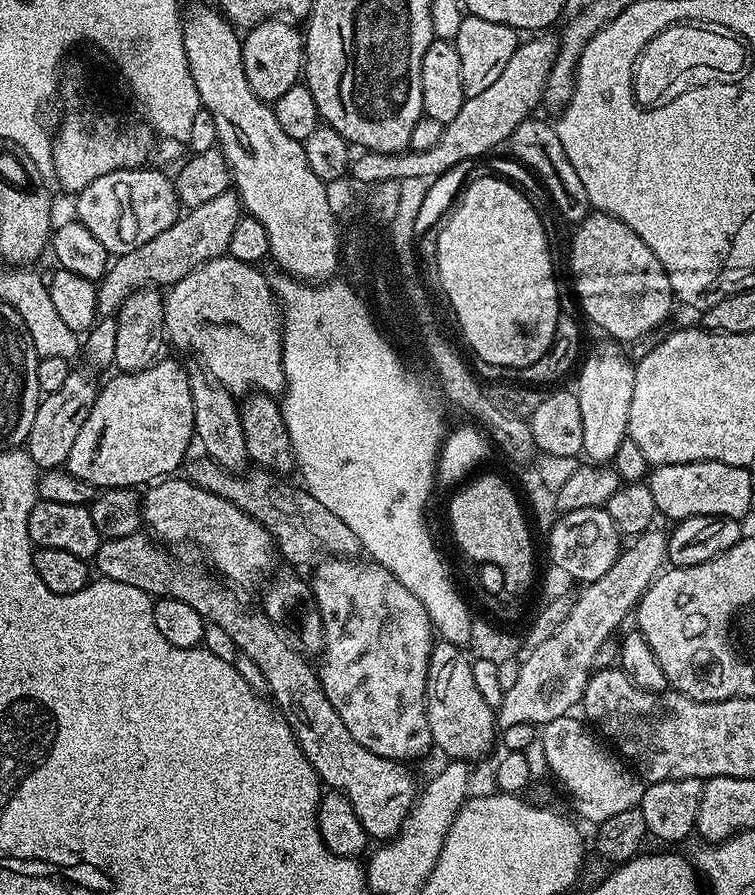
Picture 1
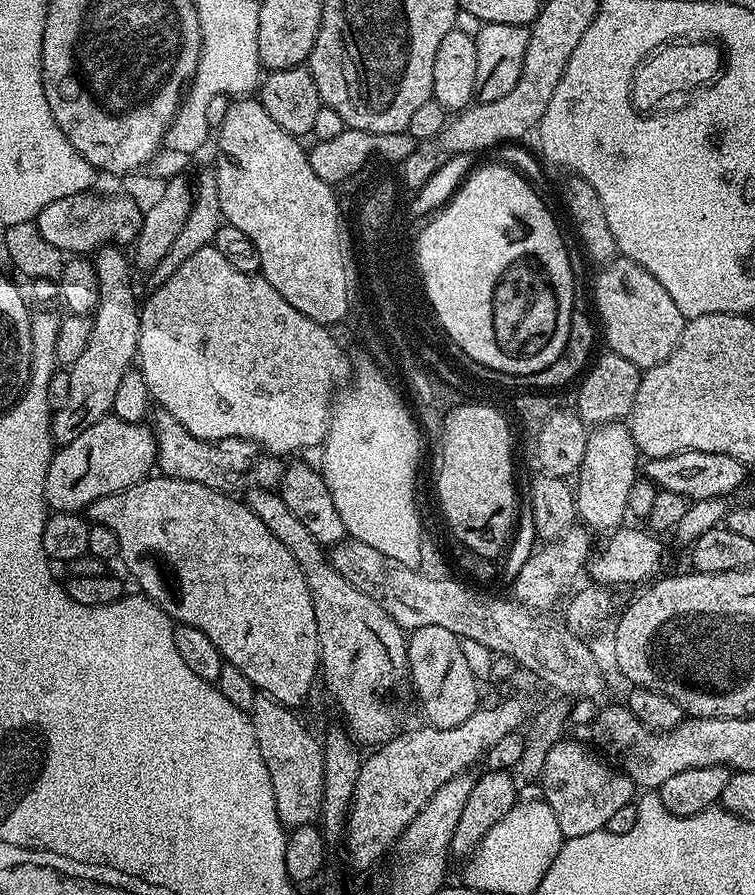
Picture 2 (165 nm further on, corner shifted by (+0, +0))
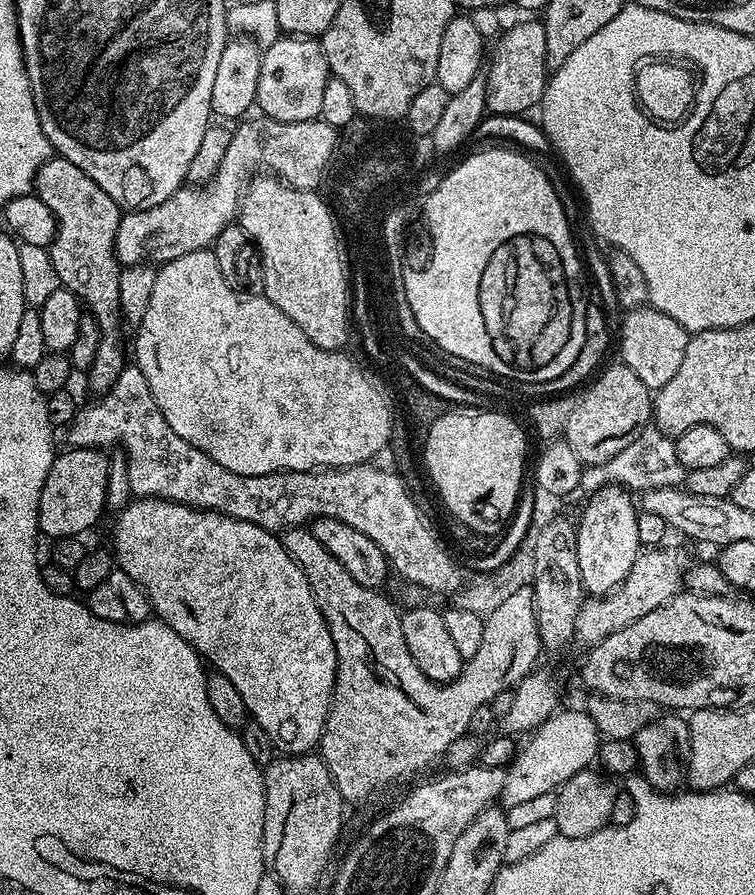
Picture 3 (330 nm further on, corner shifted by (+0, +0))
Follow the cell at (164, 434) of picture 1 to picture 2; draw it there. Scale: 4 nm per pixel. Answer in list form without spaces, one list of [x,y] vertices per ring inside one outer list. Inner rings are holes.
[[[109,414],[103,416],[98,422],[94,422],[94,426],[90,426],[90,430],[78,434],[78,438],[74,438],[74,442],[57,447],[53,451],[52,461],[46,470],[44,479],[44,503],[52,512],[80,514],[98,498],[121,492],[134,486],[139,480],[148,479],[156,467],[156,437],[153,429],[147,423],[122,422],[117,416]]]

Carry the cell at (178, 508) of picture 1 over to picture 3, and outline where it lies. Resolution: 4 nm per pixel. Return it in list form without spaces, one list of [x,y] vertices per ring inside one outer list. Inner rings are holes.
[[[155,496],[133,499],[121,512],[115,513],[116,529],[112,532],[111,551],[119,571],[130,574],[134,582],[148,595],[153,613],[164,621],[170,630],[174,630],[191,648],[197,652],[215,671],[221,672],[242,694],[242,702],[246,706],[249,717],[276,743],[277,753],[285,756],[302,756],[311,753],[317,747],[324,733],[328,711],[332,705],[332,691],[336,681],[336,651],[334,638],[320,607],[312,593],[306,574],[296,565],[294,558],[286,554],[283,539],[275,532],[268,532],[262,526],[254,526],[254,522],[242,522],[230,518],[221,512],[209,512],[191,508],[185,504],[175,504],[169,500],[157,500]]]

